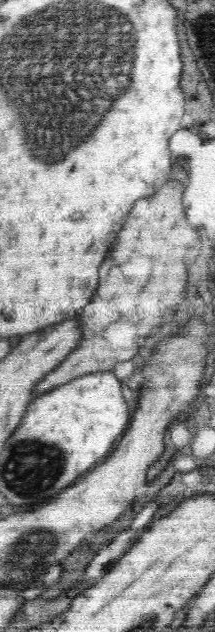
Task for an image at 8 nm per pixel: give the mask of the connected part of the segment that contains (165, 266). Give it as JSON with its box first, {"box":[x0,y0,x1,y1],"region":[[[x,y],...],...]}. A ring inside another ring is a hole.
{"box":[33,182,199,397],"region":[[[179,182],[165,184],[155,196],[135,202],[123,230],[117,236],[115,246],[109,250],[109,258],[99,268],[99,288],[93,300],[81,310],[79,322],[83,322],[82,340],[78,342],[67,358],[46,374],[43,380],[35,385],[33,397],[51,390],[55,384],[71,382],[71,378],[79,378],[85,374],[93,374],[99,370],[114,370],[115,364],[132,356],[123,356],[121,360],[113,360],[111,356],[111,334],[109,328],[117,322],[131,326],[137,336],[148,337],[159,328],[159,320],[163,318],[169,306],[181,304],[187,282],[187,268],[183,264],[183,256],[189,246],[199,240],[199,232],[193,230],[183,212],[181,200],[183,188]]]}

